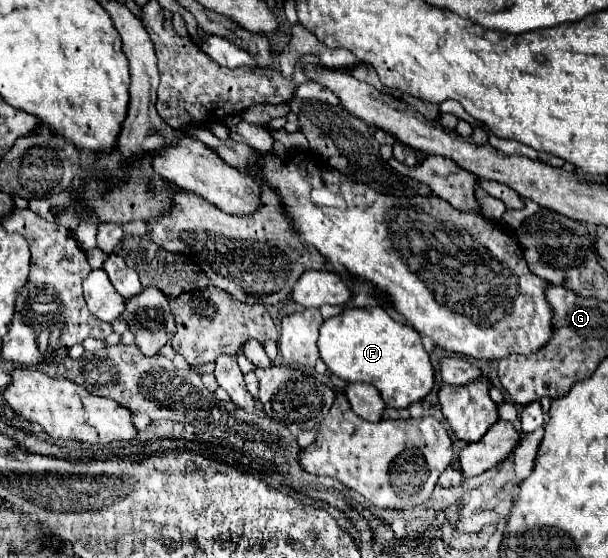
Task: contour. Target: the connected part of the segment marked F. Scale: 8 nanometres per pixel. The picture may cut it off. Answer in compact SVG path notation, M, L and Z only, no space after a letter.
M382 306L346 308L342 314L326 320L318 338L320 358L328 370L346 382L368 382L378 388L386 406L408 408L424 400L434 388L434 366L422 346L420 334L392 320Z

